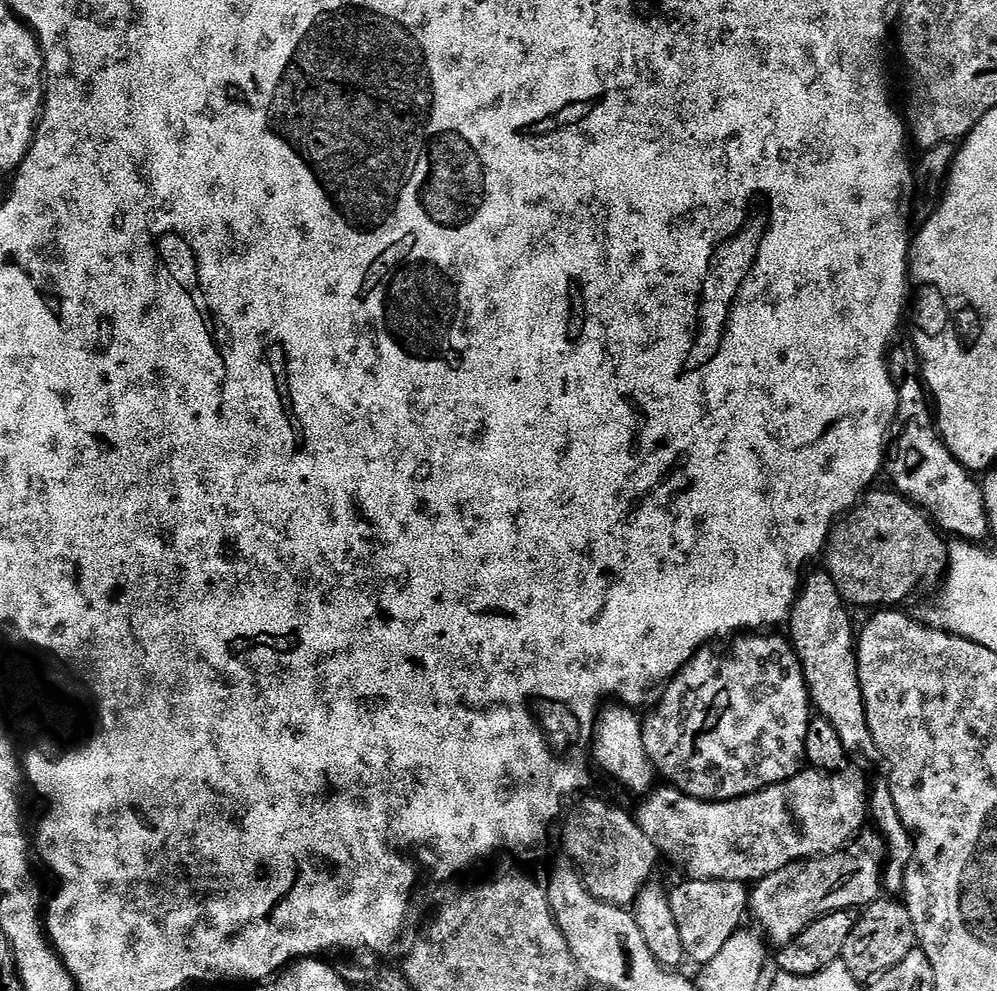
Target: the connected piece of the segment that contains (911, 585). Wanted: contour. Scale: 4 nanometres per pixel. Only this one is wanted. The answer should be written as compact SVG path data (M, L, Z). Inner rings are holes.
M895 490L887 491L873 491L863 503L847 513L832 529L828 541L826 571L844 595L845 601L852 606L857 604L860 608L872 608L871 610L900 606L903 600L910 599L919 590L920 584L935 576L943 577L950 563L950 548L947 543L944 545L945 537L940 529L907 496L902 496Z

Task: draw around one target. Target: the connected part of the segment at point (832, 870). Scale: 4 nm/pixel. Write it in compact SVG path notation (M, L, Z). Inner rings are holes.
M876 834L859 840L849 843L839 852L800 860L755 881L750 892L750 912L756 915L757 922L761 924L759 927L771 943L773 940L776 946L789 944L795 936L802 934L802 930L806 930L806 926L830 912L860 910L881 899L885 841Z

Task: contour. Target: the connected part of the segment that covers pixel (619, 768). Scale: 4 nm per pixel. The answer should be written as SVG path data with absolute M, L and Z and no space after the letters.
M619 702L609 703L596 718L596 731L592 738L590 756L595 767L597 764L602 771L613 776L622 787L644 794L657 783L655 780L658 780L658 773L652 766L650 754L646 754L644 725L641 717L639 715L636 717L636 712L635 707Z

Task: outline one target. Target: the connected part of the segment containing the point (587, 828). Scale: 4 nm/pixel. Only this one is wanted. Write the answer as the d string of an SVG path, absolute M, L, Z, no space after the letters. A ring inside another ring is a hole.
M604 800L579 801L580 812L569 815L564 852L582 873L592 895L608 904L635 905L636 898L653 878L658 853L654 842L636 825L635 819ZM584 871L584 872L583 872Z

